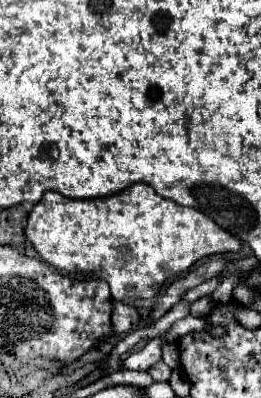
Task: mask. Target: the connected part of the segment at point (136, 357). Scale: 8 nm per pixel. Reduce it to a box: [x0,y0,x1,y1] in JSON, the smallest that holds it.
[122,340,162,370]

